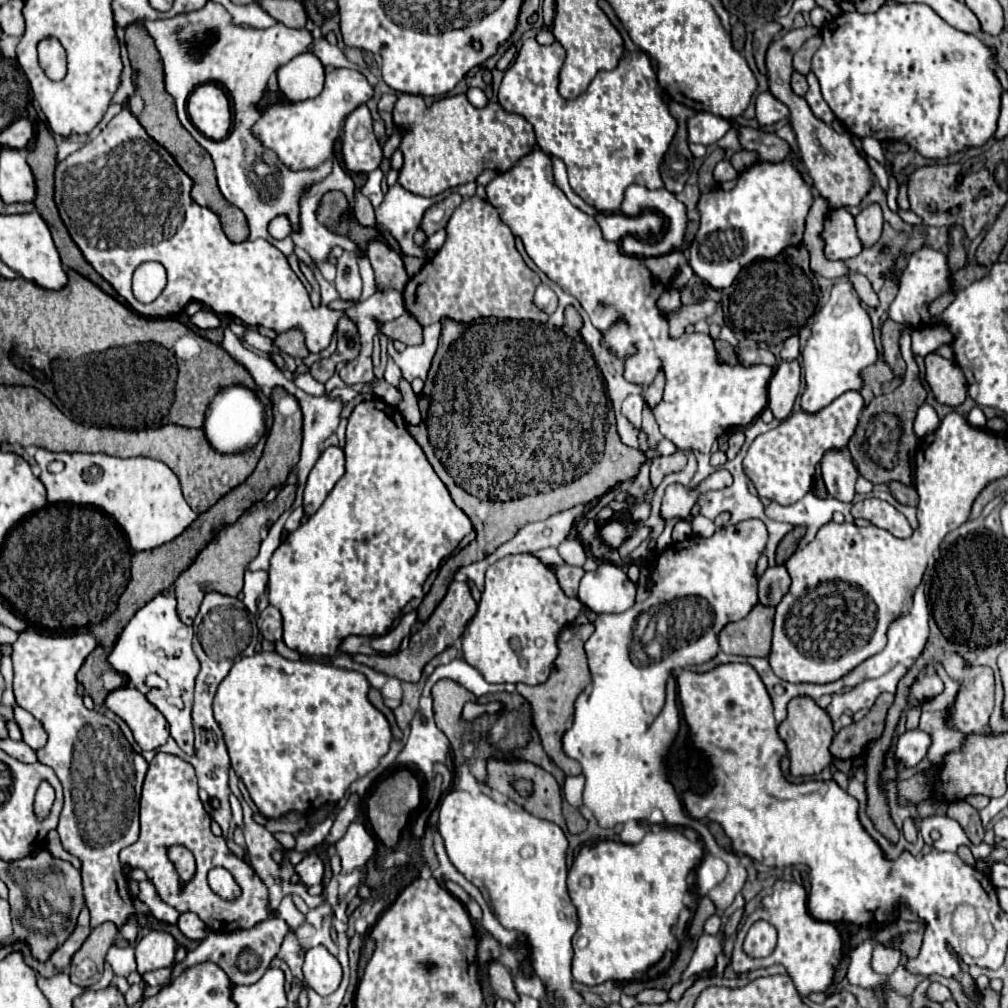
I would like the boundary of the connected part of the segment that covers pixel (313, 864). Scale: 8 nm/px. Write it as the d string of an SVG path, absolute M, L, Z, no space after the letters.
M317 852L307 854L297 866L295 872L301 876L303 884L313 886L313 884L321 884L323 882L323 874L325 874L325 866L323 860L317 856Z

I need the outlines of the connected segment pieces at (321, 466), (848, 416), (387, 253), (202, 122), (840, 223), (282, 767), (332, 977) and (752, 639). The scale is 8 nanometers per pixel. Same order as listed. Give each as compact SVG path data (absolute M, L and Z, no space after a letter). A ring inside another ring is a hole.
M327 448L321 452L313 470L309 472L305 492L303 492L303 512L313 516L317 508L325 502L337 480L345 474L345 454L341 448Z
M849 390L815 414L803 410L793 412L791 418L781 422L781 426L759 434L743 458L743 472L753 482L759 498L767 498L781 506L799 502L811 490L815 464L821 462L825 450L843 450L847 446L863 406L863 396L857 390Z
M379 238L371 240L367 250L369 250L371 266L375 270L377 292L388 289L403 292L407 282L409 282L409 276L405 272L405 266L403 266L403 260L401 260L399 252L393 246L389 246L387 242L379 240Z
M215 82L201 84L193 90L191 100L187 100L187 112L195 128L211 140L223 140L233 122L229 96Z
M845 208L831 210L827 214L823 240L825 240L825 256L829 260L849 260L863 250L857 238L855 220Z
M257 652L251 658L239 658L231 666L217 688L213 712L225 734L231 766L265 818L281 818L287 812L311 812L327 802L339 802L351 782L377 768L391 746L393 734L387 718L369 702L367 692L369 682L361 672L313 660L293 662L277 652ZM301 768L309 770L309 782L295 778Z
M315 946L305 952L303 974L309 988L319 996L329 996L341 982L341 964L325 946Z
M757 604L741 622L731 622L721 630L721 650L735 656L767 658L771 652L775 608Z

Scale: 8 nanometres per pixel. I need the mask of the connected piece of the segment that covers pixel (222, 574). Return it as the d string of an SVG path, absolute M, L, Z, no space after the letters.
M265 502L251 506L235 524L225 526L193 560L193 564L179 574L175 580L175 598L177 598L177 614L181 622L193 624L201 600L207 592L219 592L225 596L237 596L243 588L243 574L249 562L257 556L261 544L261 528L267 526L267 510Z

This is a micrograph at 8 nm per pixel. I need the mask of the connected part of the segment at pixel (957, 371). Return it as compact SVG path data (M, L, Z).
M937 354L925 356L925 382L929 384L935 400L947 406L959 406L967 398L967 380L961 368Z

